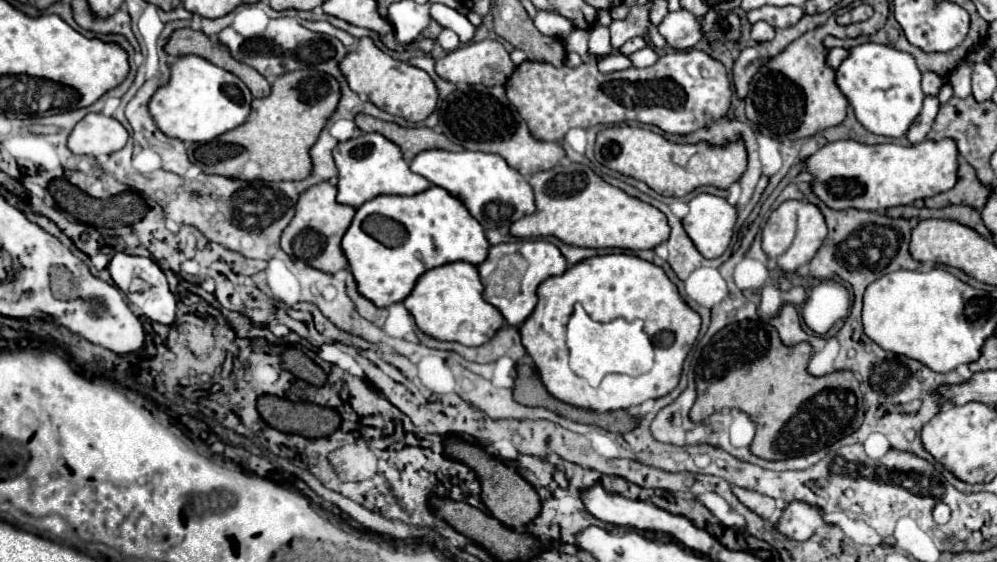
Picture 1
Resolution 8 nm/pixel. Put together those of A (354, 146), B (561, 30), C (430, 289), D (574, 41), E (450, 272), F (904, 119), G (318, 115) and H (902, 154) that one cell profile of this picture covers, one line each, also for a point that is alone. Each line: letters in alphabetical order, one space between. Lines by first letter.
A
B
C E
D
F
G
H

